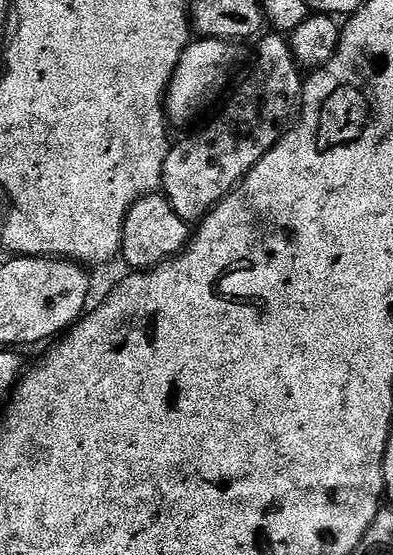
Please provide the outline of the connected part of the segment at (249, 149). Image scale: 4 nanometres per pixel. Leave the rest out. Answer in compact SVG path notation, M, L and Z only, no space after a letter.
M267 35L256 44L254 71L238 85L237 92L226 101L225 108L202 131L178 143L176 140L170 146L163 165L160 190L184 223L196 225L218 207L277 144L299 114L302 68L298 67L286 36Z

